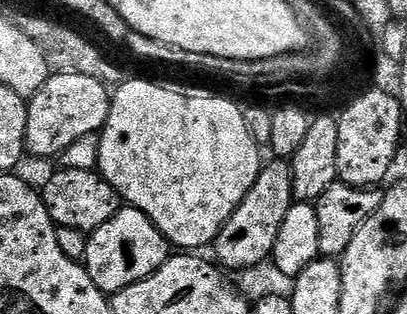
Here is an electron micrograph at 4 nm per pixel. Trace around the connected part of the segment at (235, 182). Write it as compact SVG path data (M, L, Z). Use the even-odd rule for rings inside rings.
M128 77L122 85L116 85L111 94L111 107L107 122L99 134L99 164L98 171L109 184L118 192L120 199L128 207L145 212L155 227L167 237L172 247L183 252L199 252L202 246L210 247L215 237L221 232L221 228L233 216L233 212L245 200L249 188L257 180L259 171L265 165L265 158L262 158L261 147L249 136L249 128L245 128L245 116L243 115L240 103L230 102L227 98L214 98L211 94L182 94L179 90L170 90L167 86L158 86L155 82L146 82L143 78Z

